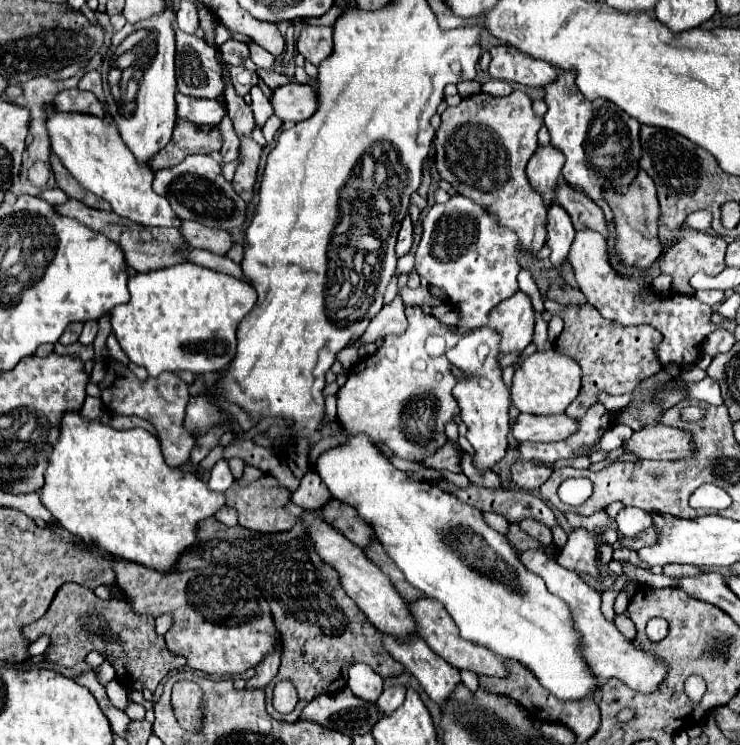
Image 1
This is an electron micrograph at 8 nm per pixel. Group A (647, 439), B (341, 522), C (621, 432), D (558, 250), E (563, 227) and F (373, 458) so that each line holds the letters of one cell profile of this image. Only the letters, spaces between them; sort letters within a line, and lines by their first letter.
A
B
C
D E
F

